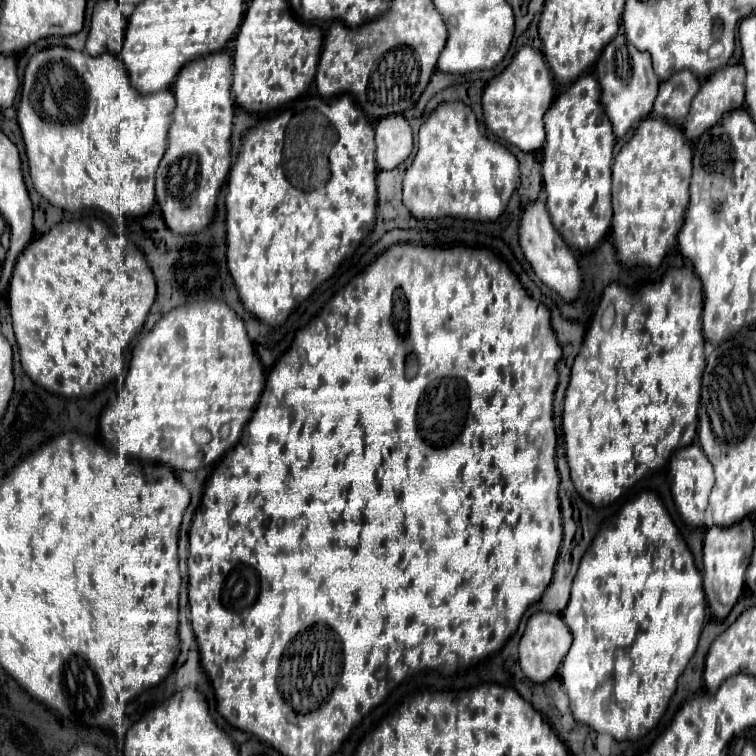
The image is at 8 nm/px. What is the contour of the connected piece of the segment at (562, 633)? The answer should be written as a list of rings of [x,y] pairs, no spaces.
[[[536,612],[530,616],[524,636],[520,640],[518,652],[520,652],[520,668],[524,676],[536,684],[544,684],[546,680],[554,678],[558,672],[558,666],[562,658],[568,654],[568,648],[572,646],[572,634],[562,622],[562,616],[556,616],[552,612]]]

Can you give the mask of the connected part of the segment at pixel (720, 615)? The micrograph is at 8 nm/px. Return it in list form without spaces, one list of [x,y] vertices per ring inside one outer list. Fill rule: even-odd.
[[[744,520],[742,524],[736,524],[732,528],[714,526],[706,530],[702,582],[704,582],[704,592],[706,592],[710,614],[716,622],[726,620],[726,616],[730,614],[732,606],[736,604],[738,596],[744,590],[744,574],[746,574],[746,568],[752,556],[752,536],[754,536],[754,528],[750,520]]]

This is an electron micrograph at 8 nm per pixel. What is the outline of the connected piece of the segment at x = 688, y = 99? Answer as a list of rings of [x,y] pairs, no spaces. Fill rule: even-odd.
[[[690,70],[676,72],[666,80],[666,84],[660,84],[660,92],[654,102],[654,112],[664,120],[684,120],[698,88],[700,82]]]

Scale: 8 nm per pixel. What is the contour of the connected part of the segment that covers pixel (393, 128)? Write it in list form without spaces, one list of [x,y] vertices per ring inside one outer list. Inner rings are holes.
[[[388,116],[376,124],[376,162],[380,170],[394,170],[414,150],[412,130],[402,116]]]

